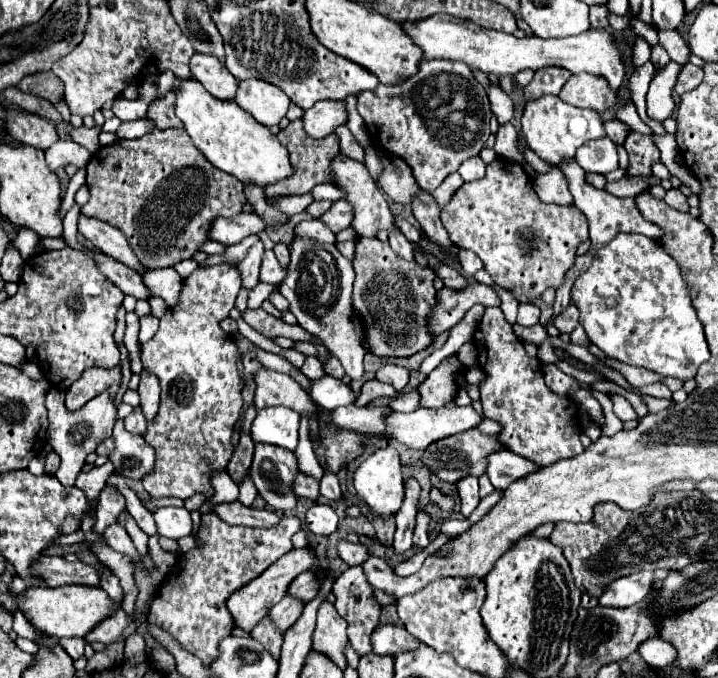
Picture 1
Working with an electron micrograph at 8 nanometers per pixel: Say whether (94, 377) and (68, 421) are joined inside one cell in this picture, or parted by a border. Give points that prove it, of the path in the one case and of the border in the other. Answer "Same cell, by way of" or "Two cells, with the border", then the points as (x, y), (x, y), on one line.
Two cells, with the border (67, 408), (71, 412), (77, 411), (85, 406), (91, 398), (95, 398), (95, 396), (104, 391), (110, 392), (110, 395), (114, 398)

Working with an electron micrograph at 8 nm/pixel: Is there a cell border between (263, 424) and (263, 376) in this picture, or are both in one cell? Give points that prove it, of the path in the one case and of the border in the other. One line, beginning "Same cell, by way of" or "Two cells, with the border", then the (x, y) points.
Two cells, with the border (257, 411), (262, 410), (263, 408), (273, 406), (284, 406), (287, 408), (292, 408), (293, 410), (295, 410), (295, 412), (298, 412), (300, 415)

